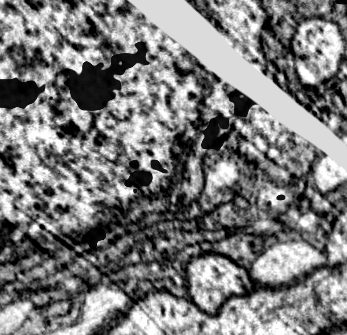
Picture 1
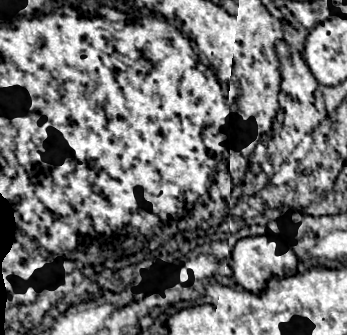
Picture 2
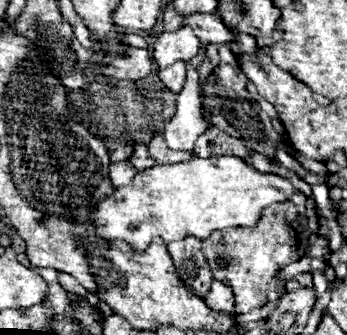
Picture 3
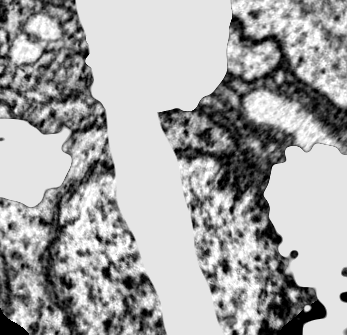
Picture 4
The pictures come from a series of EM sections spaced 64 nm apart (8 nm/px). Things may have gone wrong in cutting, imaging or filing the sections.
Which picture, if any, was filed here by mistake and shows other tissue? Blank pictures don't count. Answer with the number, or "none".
3

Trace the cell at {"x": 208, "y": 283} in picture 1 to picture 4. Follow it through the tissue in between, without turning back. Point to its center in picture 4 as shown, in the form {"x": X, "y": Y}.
{"x": 247, "y": 59}

